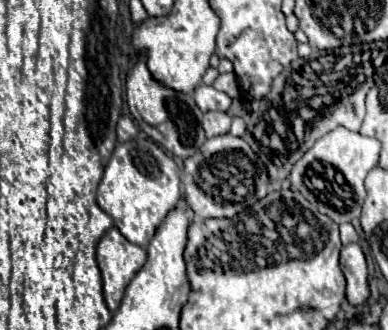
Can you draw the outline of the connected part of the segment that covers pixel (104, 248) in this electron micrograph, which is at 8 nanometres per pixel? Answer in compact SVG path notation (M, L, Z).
M110 228L98 244L98 266L104 280L104 298L110 312L116 312L126 286L146 262L146 250L128 242L118 228Z

